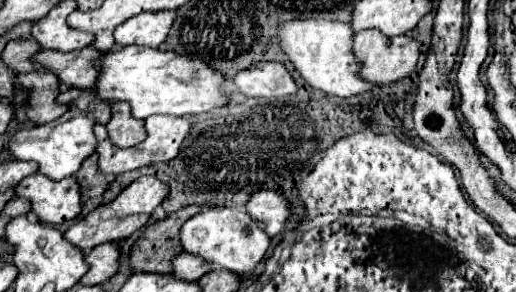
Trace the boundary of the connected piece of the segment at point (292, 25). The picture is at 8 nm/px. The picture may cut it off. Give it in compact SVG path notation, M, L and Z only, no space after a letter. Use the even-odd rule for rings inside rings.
M292 19L280 23L276 27L276 35L284 55L288 55L294 69L312 89L320 89L336 97L352 97L374 87L358 77L358 61L352 53L352 31L348 23L326 19Z

